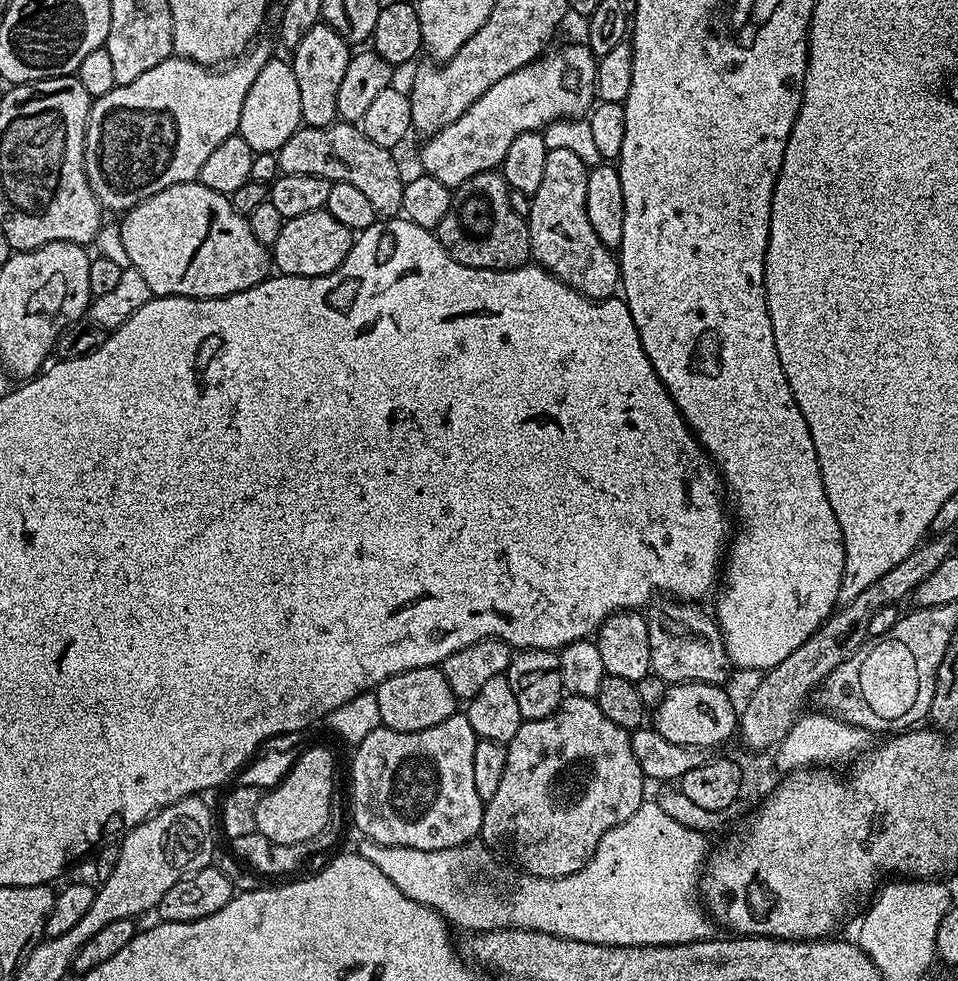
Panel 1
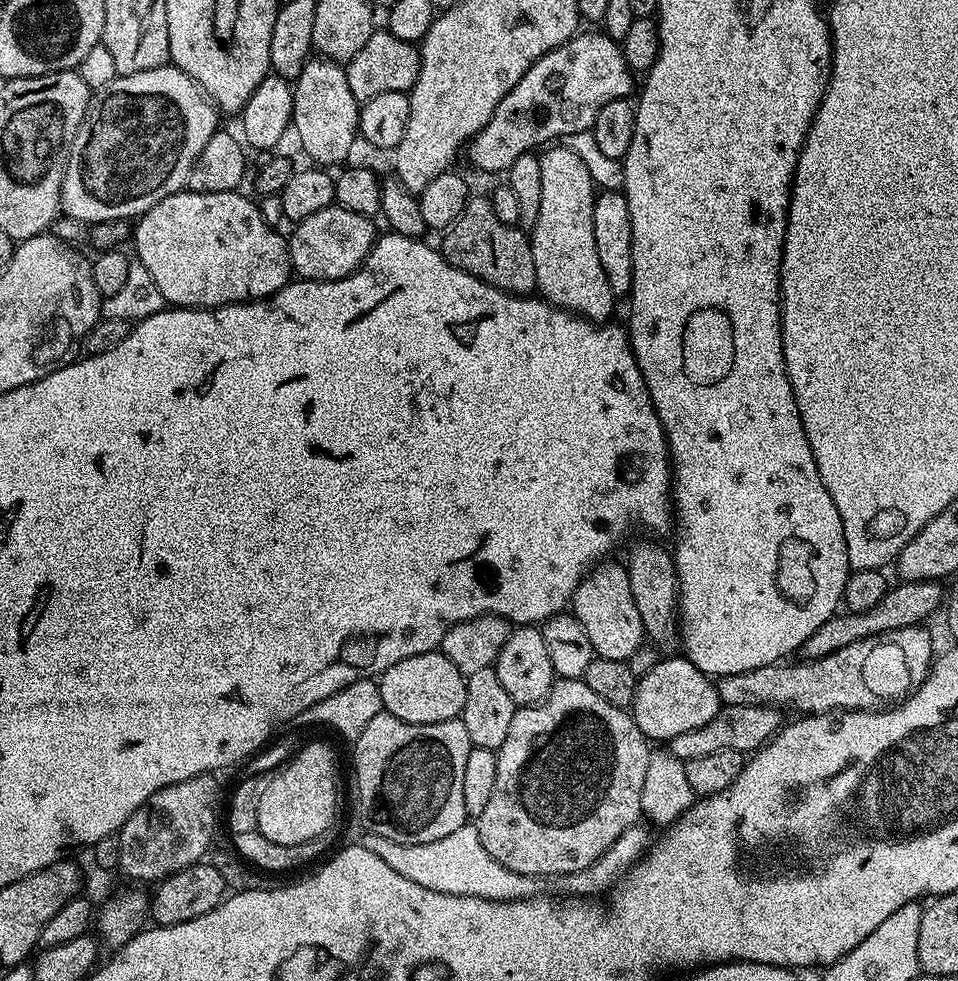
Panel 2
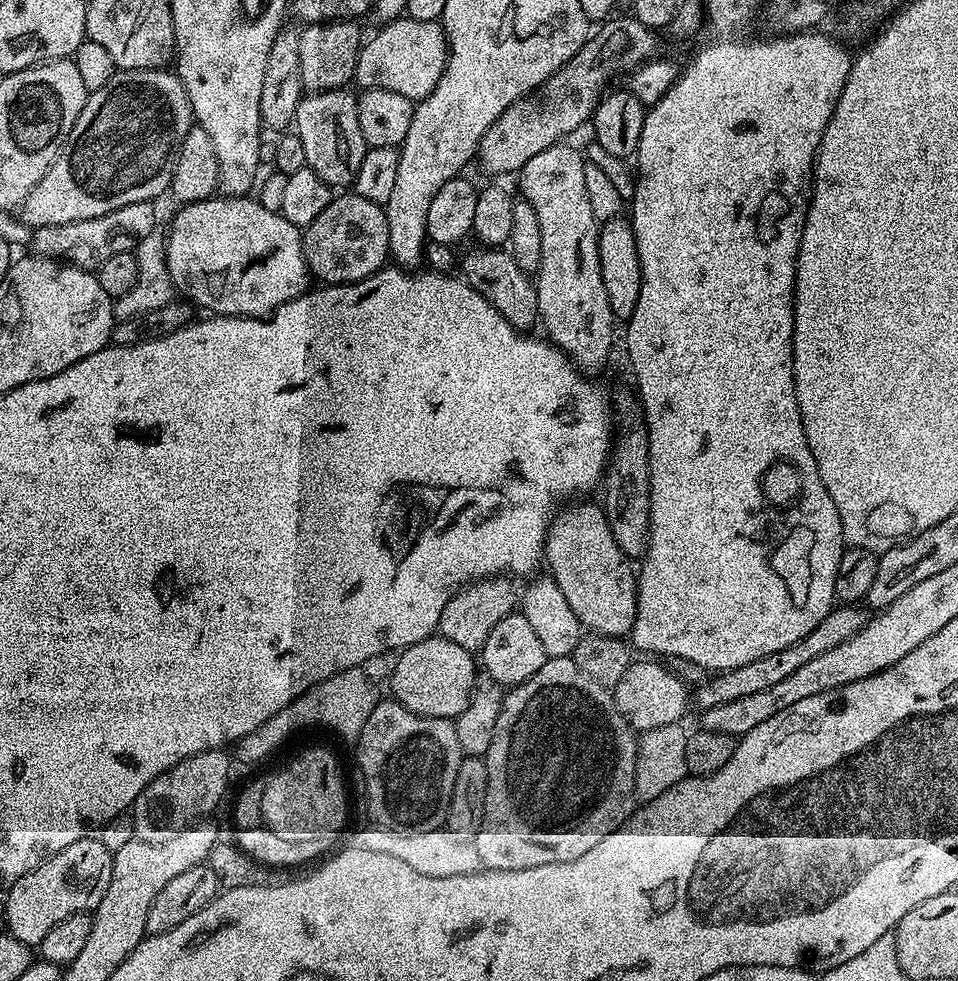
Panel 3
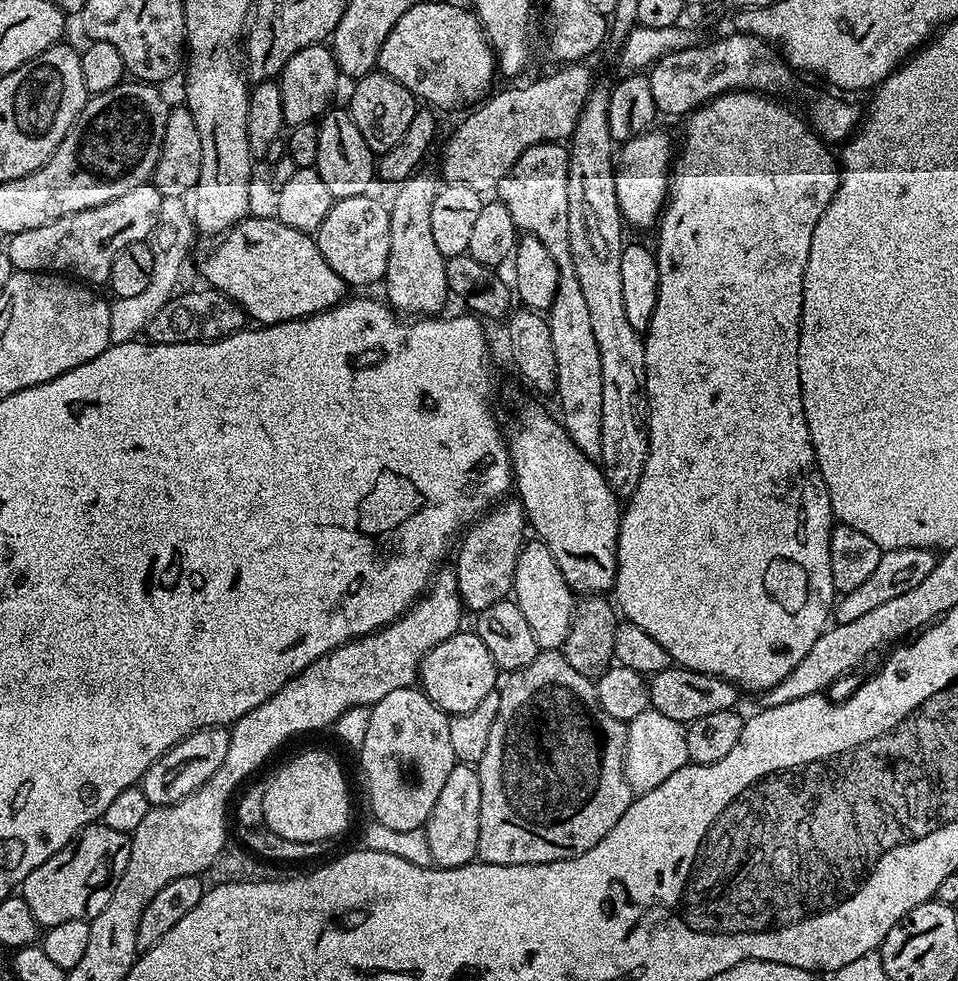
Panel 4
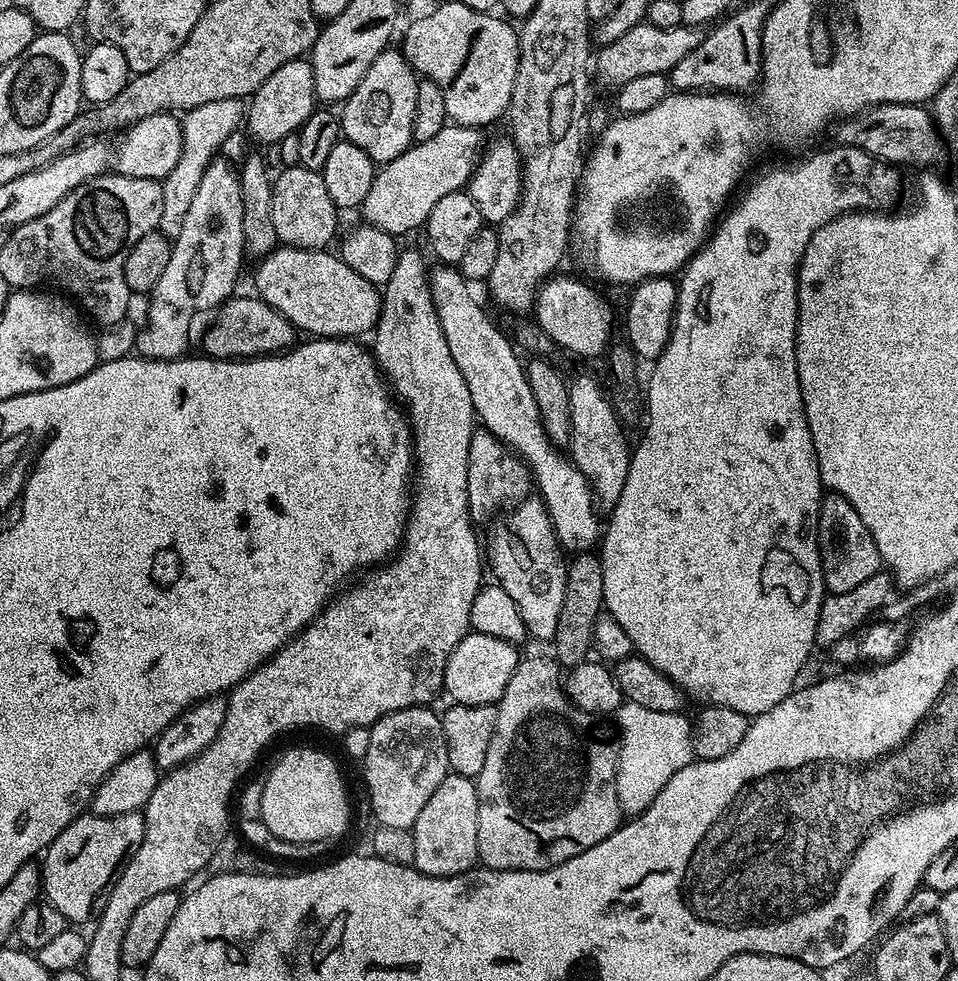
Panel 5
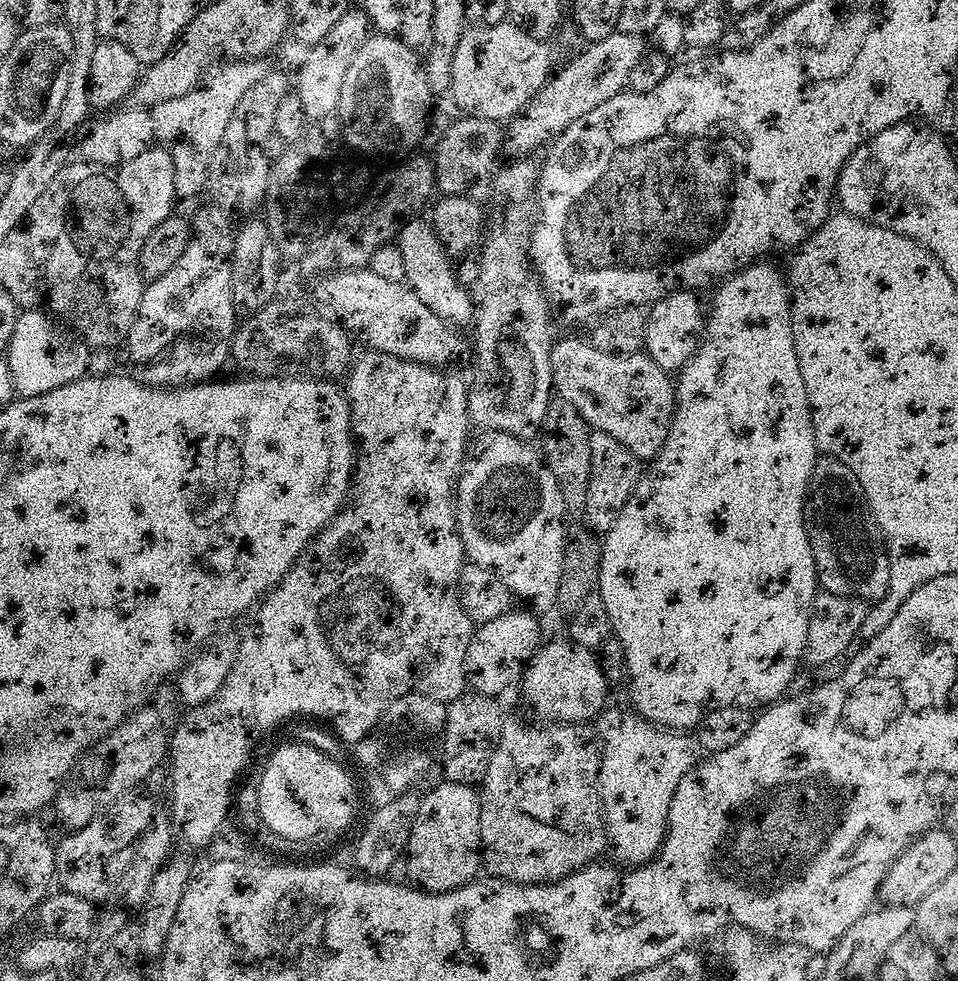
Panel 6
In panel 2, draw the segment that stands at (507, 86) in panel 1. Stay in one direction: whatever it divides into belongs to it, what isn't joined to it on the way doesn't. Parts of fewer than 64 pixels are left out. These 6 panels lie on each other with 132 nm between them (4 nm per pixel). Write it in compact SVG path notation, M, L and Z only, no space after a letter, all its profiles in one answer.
M603 31L583 32L538 58L510 94L498 102L486 126L467 145L466 156L468 152L474 167L484 172L507 170L514 158L522 154L551 145L564 135L591 129L598 110L606 102L633 95L634 73L626 62L623 47Z

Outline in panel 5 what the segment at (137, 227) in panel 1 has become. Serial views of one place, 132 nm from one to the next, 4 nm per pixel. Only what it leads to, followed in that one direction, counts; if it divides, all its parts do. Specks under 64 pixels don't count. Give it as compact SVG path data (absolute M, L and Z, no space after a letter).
M277 246L259 261L260 264L256 268L256 288L255 295L261 300L266 301L274 310L278 310L278 314L282 314L286 319L301 333L307 334L312 338L360 338L363 332L371 333L375 329L378 318L380 317L380 301L382 292L377 285L366 282L366 278L362 278L362 274L354 274L354 270L350 270L350 266L346 266L346 262L342 262L339 255L333 254L328 250L317 250L315 248L290 248L287 246Z

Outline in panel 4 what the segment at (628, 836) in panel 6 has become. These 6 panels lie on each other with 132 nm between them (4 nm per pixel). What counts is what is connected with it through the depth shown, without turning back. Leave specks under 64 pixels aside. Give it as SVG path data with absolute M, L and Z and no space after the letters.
M651 706L638 718L627 721L628 737L624 751L624 773L626 782L631 786L633 793L649 792L654 786L662 786L674 770L682 770L684 764L689 763L686 750L685 725L666 718Z

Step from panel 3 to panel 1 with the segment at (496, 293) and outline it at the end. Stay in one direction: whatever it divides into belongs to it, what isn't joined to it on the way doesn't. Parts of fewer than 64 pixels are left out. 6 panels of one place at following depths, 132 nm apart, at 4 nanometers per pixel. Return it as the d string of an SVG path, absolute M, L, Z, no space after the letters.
M496 170L474 174L474 178L466 178L457 186L446 218L434 229L448 255L462 262L462 266L486 270L510 270L529 263L532 247L528 221L516 213L511 195L503 175Z

